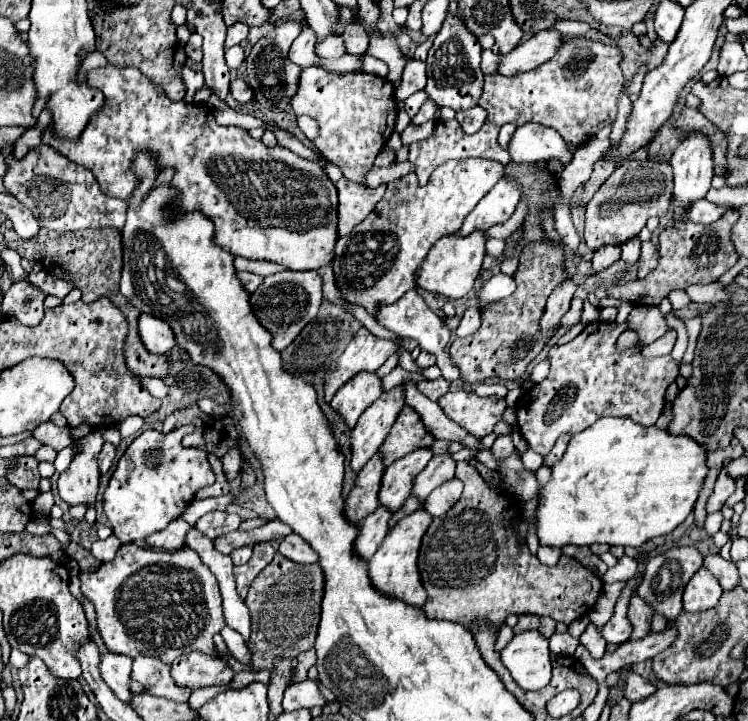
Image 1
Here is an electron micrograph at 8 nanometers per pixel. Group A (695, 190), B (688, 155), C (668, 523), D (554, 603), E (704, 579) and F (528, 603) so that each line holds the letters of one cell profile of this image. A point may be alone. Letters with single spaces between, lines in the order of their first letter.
A B
C
D F
E

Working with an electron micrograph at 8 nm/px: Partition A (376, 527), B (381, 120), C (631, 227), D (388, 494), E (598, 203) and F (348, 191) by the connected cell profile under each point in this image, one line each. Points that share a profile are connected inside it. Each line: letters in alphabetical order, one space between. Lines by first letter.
A
B
C E
D
F

